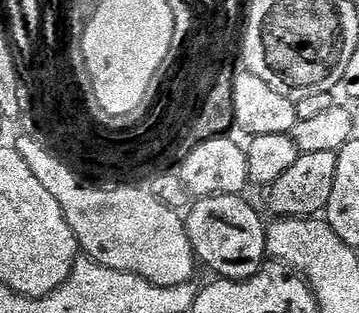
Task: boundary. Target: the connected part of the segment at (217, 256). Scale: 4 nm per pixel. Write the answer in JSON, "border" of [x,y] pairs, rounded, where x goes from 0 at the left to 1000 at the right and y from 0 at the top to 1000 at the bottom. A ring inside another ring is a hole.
{"border":[[[610,617],[593,629],[560,629],[532,645],[518,681],[513,722],[535,796],[546,808],[549,837],[602,869],[599,882],[641,898],[682,898],[696,891],[741,840],[747,821],[747,735],[741,706],[724,696],[724,681],[688,642],[688,626],[655,617]]]}

